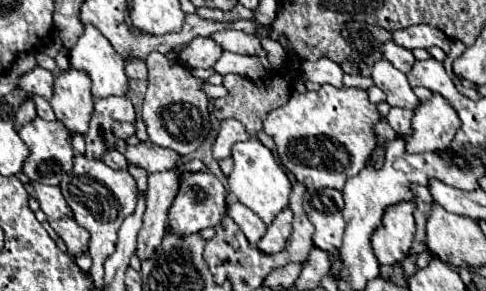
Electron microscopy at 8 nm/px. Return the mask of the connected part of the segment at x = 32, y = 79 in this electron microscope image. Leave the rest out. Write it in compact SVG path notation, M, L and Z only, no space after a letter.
M37 66L35 70L31 70L29 74L21 76L19 88L23 88L29 94L39 94L45 100L51 100L53 96L53 74L41 66Z

